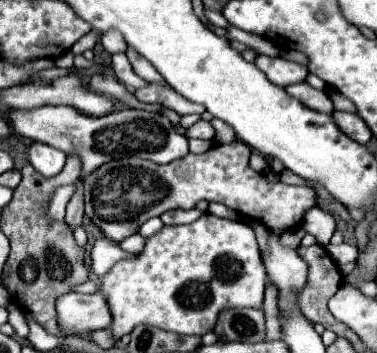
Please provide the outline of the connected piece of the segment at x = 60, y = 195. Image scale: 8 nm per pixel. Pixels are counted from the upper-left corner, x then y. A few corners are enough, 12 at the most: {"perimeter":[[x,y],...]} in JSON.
{"perimeter":[[73,184],[59,186],[45,206],[45,216],[65,222]]}

